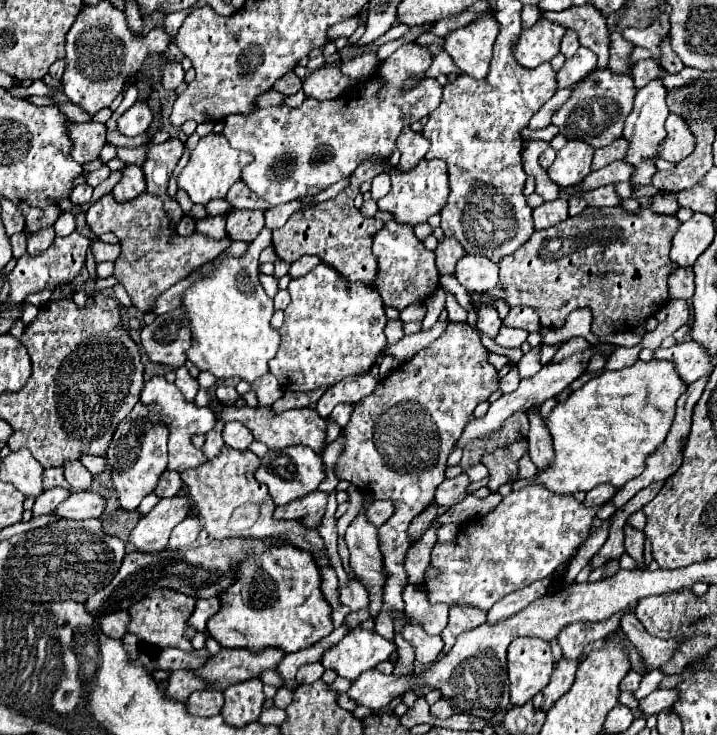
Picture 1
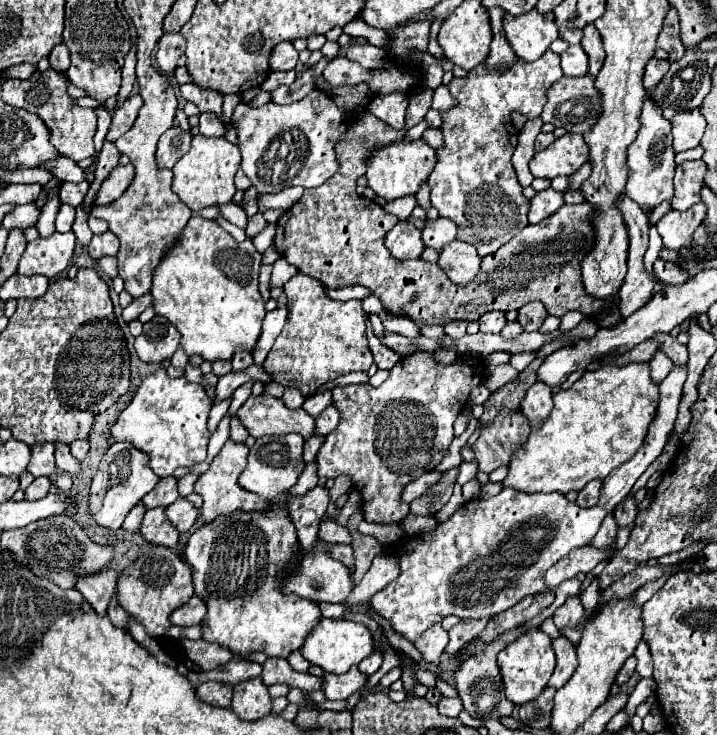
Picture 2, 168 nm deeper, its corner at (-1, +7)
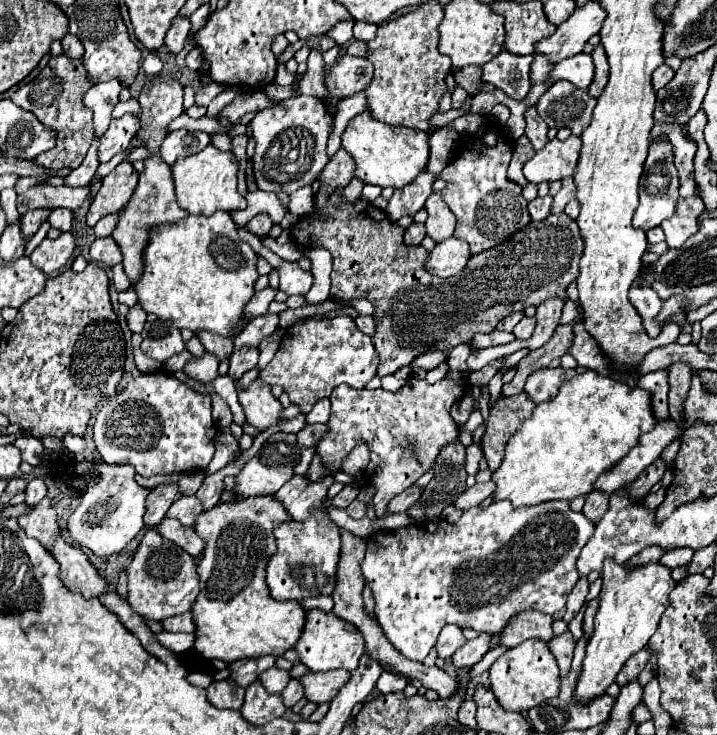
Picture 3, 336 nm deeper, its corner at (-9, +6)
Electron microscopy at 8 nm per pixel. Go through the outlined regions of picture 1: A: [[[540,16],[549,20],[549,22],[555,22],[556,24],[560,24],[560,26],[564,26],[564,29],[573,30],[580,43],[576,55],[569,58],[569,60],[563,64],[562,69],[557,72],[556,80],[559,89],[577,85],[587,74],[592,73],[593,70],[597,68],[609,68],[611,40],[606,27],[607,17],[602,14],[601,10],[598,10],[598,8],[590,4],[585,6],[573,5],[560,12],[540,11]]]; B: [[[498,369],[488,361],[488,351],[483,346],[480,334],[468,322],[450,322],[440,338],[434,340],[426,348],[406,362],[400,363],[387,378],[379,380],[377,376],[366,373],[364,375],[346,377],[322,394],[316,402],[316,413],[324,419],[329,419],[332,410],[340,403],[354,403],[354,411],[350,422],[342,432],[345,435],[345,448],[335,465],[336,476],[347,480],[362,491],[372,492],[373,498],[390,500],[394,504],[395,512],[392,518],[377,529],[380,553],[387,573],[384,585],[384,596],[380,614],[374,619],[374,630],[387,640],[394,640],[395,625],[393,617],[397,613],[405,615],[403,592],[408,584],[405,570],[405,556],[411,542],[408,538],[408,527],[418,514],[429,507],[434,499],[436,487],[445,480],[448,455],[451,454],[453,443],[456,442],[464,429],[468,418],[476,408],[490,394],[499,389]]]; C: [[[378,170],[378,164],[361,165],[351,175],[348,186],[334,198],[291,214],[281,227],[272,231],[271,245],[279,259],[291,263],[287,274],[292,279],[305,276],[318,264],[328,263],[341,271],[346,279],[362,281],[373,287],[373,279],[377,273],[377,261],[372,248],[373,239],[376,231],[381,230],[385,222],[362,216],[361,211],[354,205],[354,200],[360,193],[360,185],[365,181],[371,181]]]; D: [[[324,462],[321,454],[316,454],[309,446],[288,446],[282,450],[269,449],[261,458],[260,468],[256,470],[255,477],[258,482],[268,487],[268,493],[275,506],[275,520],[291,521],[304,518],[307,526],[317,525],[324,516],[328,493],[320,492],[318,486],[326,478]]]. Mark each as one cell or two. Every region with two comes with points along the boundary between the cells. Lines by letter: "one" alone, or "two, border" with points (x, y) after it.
A: two, border (580, 45), (587, 47), (597, 57), (596, 65), (598, 67)
B: two, border (379, 380), (369, 394), (354, 404)
C: two, border (322, 262), (314, 254), (304, 254), (291, 263)
D: two, border (316, 489), (297, 500), (277, 505)

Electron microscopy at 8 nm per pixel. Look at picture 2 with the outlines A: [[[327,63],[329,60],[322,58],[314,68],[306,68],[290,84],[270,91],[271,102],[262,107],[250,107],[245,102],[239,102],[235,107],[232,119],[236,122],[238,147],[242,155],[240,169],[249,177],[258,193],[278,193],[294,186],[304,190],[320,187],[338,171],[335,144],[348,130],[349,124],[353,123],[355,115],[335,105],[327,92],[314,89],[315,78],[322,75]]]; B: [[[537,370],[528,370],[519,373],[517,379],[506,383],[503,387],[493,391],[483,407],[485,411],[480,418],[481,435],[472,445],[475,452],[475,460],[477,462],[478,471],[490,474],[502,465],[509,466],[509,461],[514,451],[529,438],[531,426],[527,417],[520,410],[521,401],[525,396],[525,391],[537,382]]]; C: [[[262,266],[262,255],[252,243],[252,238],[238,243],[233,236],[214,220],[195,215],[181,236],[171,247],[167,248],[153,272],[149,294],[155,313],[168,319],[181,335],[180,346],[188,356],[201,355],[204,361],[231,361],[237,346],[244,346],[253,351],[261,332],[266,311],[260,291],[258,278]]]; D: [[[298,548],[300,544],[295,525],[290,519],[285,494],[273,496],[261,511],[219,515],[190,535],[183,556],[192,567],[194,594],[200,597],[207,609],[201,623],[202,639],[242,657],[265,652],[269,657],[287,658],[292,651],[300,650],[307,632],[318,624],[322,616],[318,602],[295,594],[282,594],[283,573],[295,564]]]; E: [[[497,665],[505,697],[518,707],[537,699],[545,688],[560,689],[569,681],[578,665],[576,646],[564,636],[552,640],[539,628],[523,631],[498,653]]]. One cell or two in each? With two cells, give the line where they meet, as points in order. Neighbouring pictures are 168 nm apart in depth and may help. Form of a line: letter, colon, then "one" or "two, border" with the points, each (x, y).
A: two, border (313, 90), (293, 102), (280, 104), (269, 102)
B: two, border (519, 410), (503, 407), (491, 420), (482, 426)
C: one
D: one
E: two, border (552, 640), (551, 648), (555, 657), (555, 665), (548, 679), (548, 686)

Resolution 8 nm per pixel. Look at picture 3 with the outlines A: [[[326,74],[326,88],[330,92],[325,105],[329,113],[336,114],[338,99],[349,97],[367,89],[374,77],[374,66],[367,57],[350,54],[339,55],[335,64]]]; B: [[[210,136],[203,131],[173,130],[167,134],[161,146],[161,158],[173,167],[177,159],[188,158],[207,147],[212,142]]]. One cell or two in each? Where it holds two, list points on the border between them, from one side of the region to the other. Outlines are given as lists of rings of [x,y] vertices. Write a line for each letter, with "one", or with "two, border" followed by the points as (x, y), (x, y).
A: one
B: one

